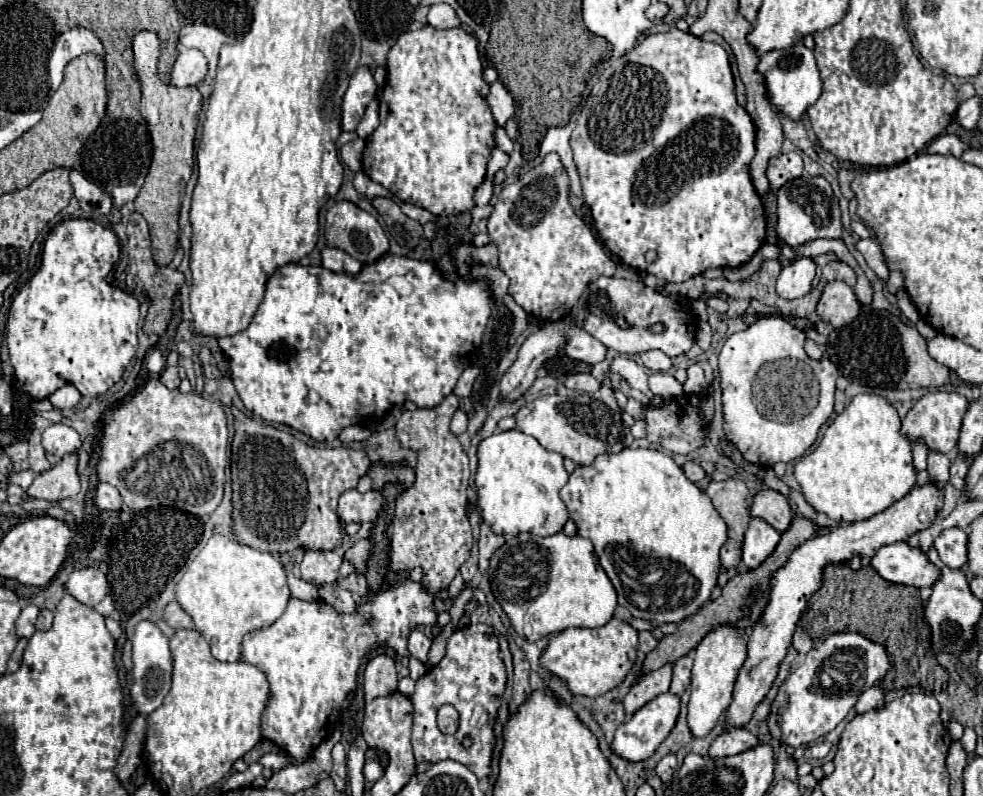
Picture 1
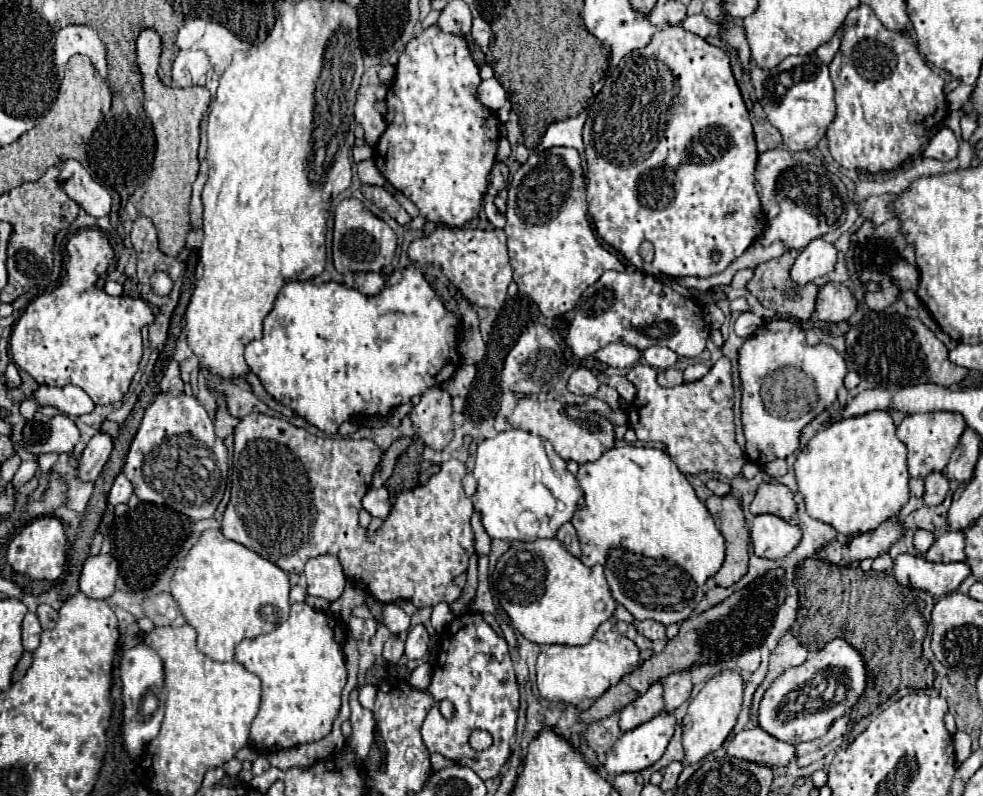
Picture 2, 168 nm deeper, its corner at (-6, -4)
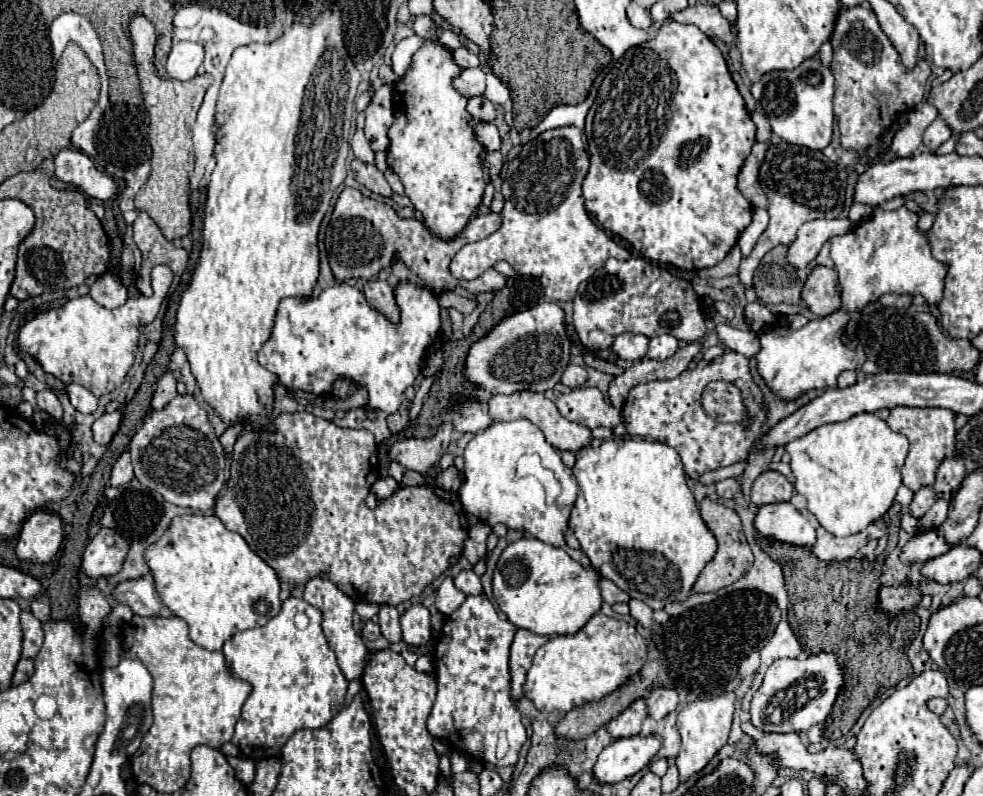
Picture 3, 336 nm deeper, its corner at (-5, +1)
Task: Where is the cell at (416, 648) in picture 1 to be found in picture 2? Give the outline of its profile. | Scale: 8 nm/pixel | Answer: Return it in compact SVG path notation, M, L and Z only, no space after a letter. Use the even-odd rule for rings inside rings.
M417 624L409 630L405 640L405 656L411 660L419 660L429 648L429 634L423 624Z

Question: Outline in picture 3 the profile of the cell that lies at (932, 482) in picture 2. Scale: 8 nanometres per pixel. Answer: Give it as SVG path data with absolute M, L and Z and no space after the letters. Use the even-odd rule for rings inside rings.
M922 487L922 489L918 489L916 495L914 495L914 499L912 499L912 503L910 503L910 513L920 519L934 505L936 499L938 499L938 495L936 495L934 487Z

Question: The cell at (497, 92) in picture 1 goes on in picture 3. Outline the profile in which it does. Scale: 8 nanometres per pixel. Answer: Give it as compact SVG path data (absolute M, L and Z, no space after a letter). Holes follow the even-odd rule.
M464 69L458 81L454 81L454 89L464 97L482 97L486 91L486 73L482 69Z

